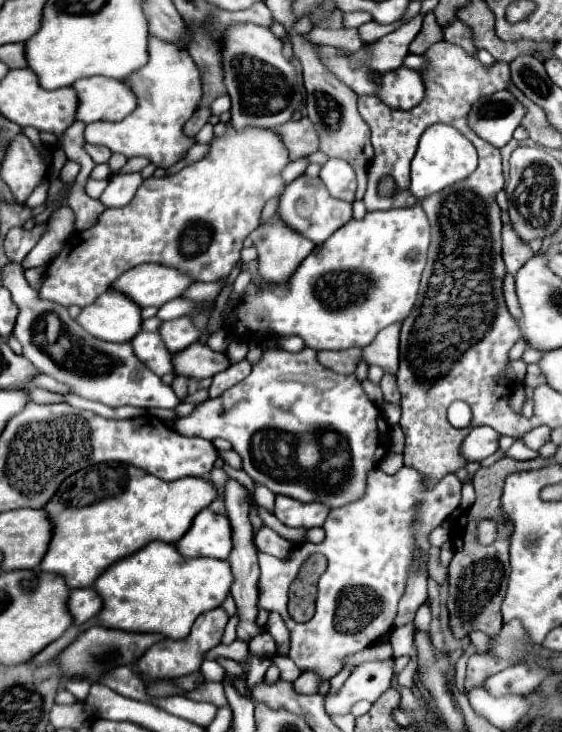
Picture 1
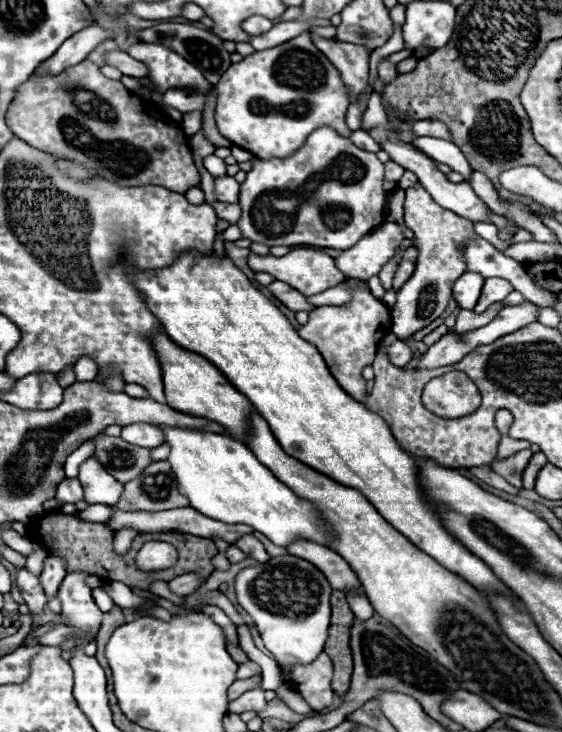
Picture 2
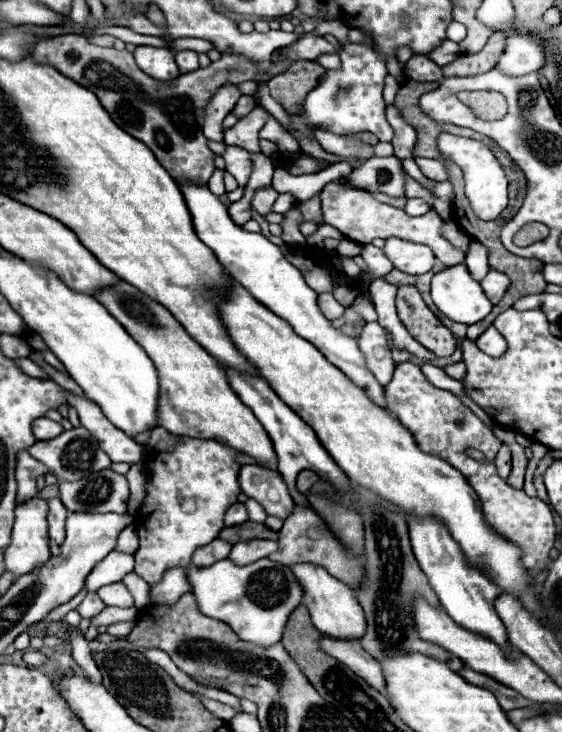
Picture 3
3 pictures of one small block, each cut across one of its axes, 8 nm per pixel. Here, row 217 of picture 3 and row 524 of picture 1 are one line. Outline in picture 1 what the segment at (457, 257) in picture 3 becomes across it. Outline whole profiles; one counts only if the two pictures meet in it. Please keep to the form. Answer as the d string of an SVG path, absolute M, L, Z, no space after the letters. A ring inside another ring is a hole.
M404 466L394 476L388 476L380 468L376 468L368 474L368 488L366 488L364 498L360 498L352 504L346 504L342 508L330 510L328 520L324 522L326 538L320 544L304 542L300 546L294 546L290 550L288 558L284 558L284 560L270 556L270 554L258 554L258 562L260 562L258 608L266 608L266 610L278 612L282 616L286 628L290 630L290 654L288 656L294 660L294 664L300 670L312 670L312 672L320 674L322 678L332 678L342 670L344 658L364 650L366 646L372 646L382 632L392 628L398 600L404 594L406 576L410 570L412 548L420 544L422 550L428 552L428 548L430 548L428 534L436 526L440 526L450 516L450 512L460 504L460 488L462 488L462 482L454 474L446 474L438 484L429 487L424 482L424 476L420 476L420 472L414 472L412 468ZM314 552L320 552L326 556L328 568L318 582L316 614L312 620L298 624L290 618L287 612L290 582L296 578L302 562Z

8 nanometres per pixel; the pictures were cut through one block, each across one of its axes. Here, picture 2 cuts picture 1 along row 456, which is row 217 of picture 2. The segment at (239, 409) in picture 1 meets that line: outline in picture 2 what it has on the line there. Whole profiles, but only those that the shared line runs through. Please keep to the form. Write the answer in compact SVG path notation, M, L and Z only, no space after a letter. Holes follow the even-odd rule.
M330 126L314 130L304 146L290 158L254 158L252 162L252 170L240 184L238 204L242 208L242 216L236 224L242 230L242 236L250 238L252 242L262 242L268 246L312 244L321 248L346 250L352 248L360 236L366 236L372 228L384 222L384 204L388 196L388 192L382 188L384 164L376 158L376 154L356 148L350 138L340 136Z

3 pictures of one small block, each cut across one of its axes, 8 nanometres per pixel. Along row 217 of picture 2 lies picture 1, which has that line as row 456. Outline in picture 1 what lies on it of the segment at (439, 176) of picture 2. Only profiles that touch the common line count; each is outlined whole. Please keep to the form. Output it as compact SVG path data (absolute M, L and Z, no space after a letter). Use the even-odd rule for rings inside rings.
M488 426L472 428L460 446L460 454L468 462L480 462L498 450L498 436L500 434Z

